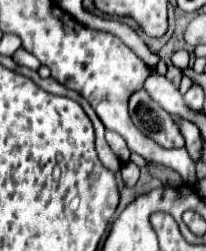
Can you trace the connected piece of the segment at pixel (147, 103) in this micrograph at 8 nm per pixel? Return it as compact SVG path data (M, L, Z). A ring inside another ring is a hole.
M139 90L129 100L129 114L133 124L163 148L183 148L185 140L171 120L171 114L161 110L145 90Z

